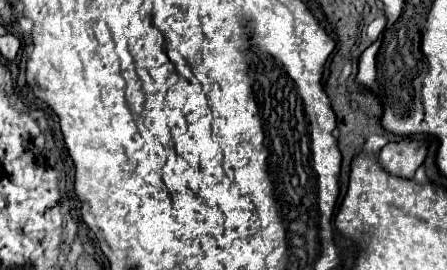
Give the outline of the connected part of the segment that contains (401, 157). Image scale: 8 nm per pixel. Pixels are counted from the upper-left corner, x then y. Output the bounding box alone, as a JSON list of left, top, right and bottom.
[377,142,427,178]

